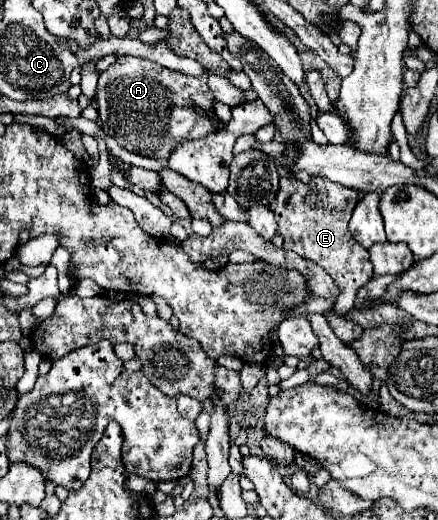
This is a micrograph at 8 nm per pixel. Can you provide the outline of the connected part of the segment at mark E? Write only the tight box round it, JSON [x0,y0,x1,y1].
[273,174,373,314]

